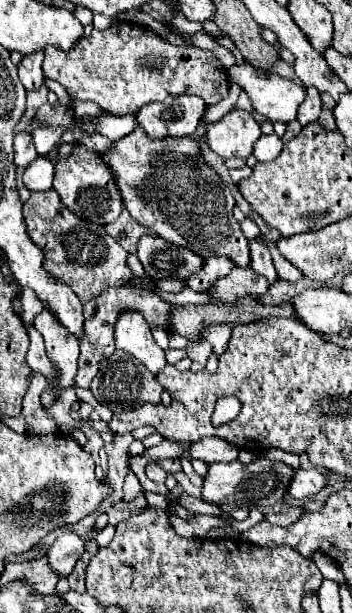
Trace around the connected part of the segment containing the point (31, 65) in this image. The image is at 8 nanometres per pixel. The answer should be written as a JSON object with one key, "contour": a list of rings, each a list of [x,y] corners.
{"contour":[[[41,51],[25,55],[21,59],[21,63],[19,63],[19,79],[21,79],[25,89],[39,89],[43,85],[41,63],[43,63],[43,53]]]}

